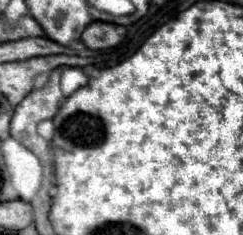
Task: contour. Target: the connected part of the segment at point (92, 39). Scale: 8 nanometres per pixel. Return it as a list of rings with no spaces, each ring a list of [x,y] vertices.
[[[93,22],[85,28],[81,42],[91,50],[107,50],[119,46],[127,34],[125,26],[109,24],[109,22]]]

